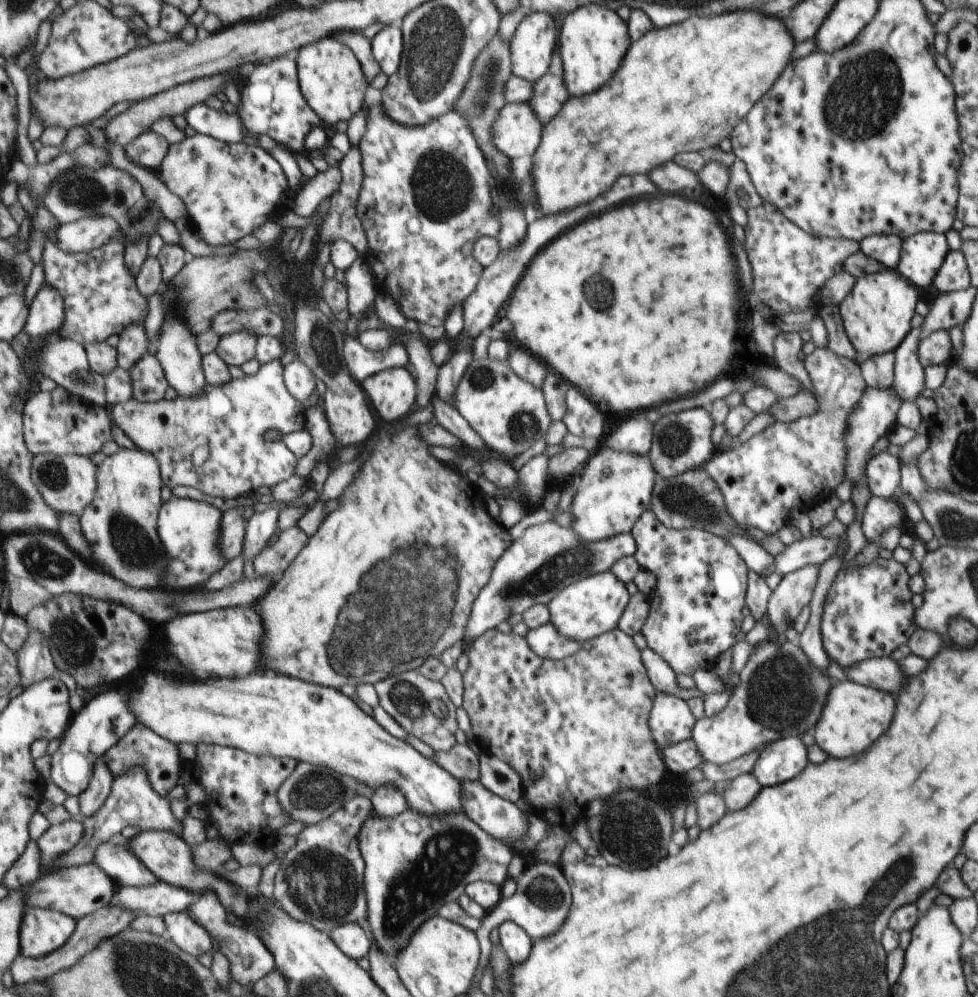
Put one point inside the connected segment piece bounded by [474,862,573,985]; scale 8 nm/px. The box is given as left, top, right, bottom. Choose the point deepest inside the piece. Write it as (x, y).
(541, 902)

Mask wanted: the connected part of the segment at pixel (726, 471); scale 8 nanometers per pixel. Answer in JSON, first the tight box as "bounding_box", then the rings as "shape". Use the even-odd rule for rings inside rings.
{"bounding_box":[702,346,866,534],"shape":[[[826,346],[815,347],[806,357],[802,358],[802,365],[813,385],[811,394],[817,401],[817,412],[813,416],[801,417],[791,422],[775,421],[772,426],[751,436],[737,448],[727,449],[719,455],[713,455],[702,466],[719,487],[726,511],[736,525],[744,531],[747,526],[753,526],[762,530],[764,534],[777,532],[781,526],[785,526],[787,514],[791,512],[791,508],[806,512],[807,507],[813,508],[819,502],[823,502],[835,490],[835,486],[843,480],[845,421],[866,387],[861,367],[852,360],[837,356]]]}

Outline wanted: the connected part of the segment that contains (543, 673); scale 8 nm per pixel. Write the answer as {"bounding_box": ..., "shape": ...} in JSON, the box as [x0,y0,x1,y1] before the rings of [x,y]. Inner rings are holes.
{"bounding_box":[463,627,668,801],"shape":[[[615,627],[593,640],[583,641],[581,648],[570,657],[555,660],[544,659],[542,656],[536,655],[530,649],[529,644],[525,644],[525,640],[521,636],[515,636],[511,632],[505,634],[496,629],[489,629],[481,637],[476,638],[474,645],[467,650],[467,655],[469,656],[469,668],[463,672],[466,690],[464,707],[468,712],[471,728],[476,734],[476,743],[481,753],[493,755],[507,764],[507,752],[515,752],[515,748],[517,748],[517,752],[529,752],[527,744],[533,736],[555,736],[559,752],[573,752],[573,766],[575,766],[575,758],[577,758],[577,766],[581,766],[581,782],[589,782],[589,798],[599,798],[602,801],[622,790],[651,790],[651,786],[655,786],[657,782],[663,782],[663,778],[667,778],[668,768],[662,758],[663,750],[655,742],[649,727],[650,708],[657,696],[657,689],[646,674],[646,667],[642,665],[641,651],[637,644],[630,635],[625,634],[622,630]]]}

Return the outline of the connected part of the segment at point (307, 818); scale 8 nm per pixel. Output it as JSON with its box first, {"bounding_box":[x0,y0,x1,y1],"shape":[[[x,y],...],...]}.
{"bounding_box":[278,763,374,825],"shape":[[[299,763],[294,773],[281,785],[278,790],[278,799],[282,804],[282,809],[290,816],[291,822],[303,822],[305,825],[314,825],[330,816],[335,811],[341,810],[346,802],[357,797],[369,797],[371,800],[374,795],[374,788],[358,781],[354,776],[339,774],[336,770],[327,767],[320,767],[311,763]]]}

